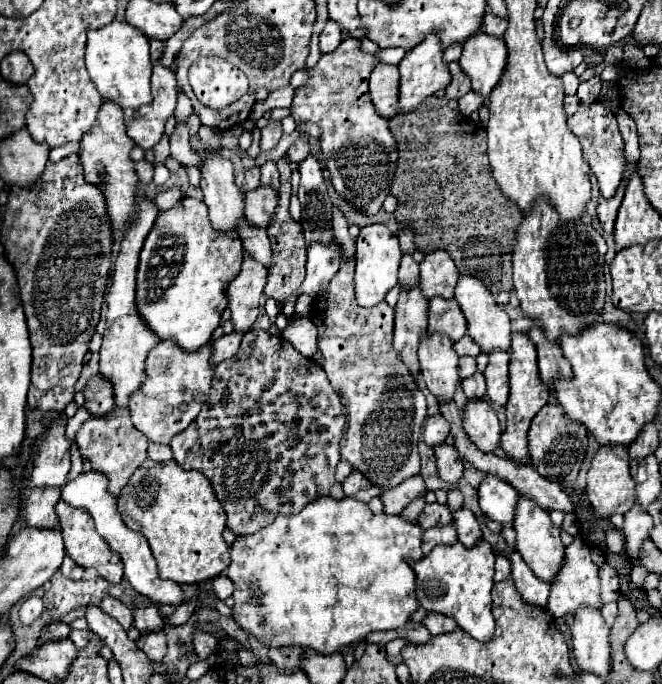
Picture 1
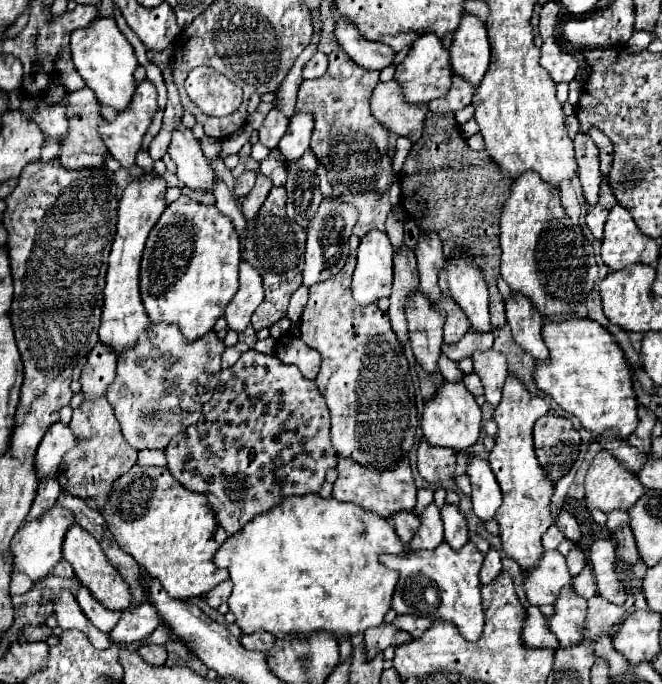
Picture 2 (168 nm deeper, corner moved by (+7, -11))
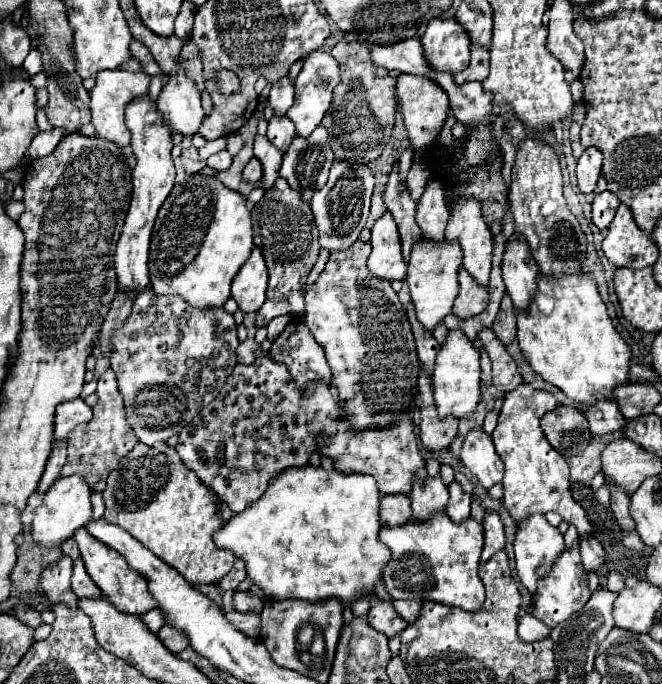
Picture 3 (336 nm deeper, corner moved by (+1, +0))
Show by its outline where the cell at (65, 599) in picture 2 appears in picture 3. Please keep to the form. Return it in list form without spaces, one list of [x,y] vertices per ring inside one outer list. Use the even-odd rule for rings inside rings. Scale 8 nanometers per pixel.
[[[62,556],[56,564],[50,564],[42,570],[40,588],[48,596],[50,604],[66,604],[68,608],[78,608],[78,598],[74,596],[70,588],[70,576],[72,576],[72,560],[68,556]]]

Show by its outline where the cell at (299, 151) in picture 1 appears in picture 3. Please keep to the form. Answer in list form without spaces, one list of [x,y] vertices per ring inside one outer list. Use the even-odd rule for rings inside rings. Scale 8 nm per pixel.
[[[316,50],[308,58],[304,58],[304,66],[296,76],[296,100],[292,108],[286,112],[286,116],[294,122],[298,136],[310,136],[310,132],[322,122],[326,110],[330,108],[332,90],[338,86],[338,80],[340,80],[338,62],[326,50]]]

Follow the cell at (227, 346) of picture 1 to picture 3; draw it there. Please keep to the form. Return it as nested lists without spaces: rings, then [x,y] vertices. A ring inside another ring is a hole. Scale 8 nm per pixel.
[[[252,338],[240,342],[240,346],[238,346],[238,362],[252,364],[258,358],[258,354],[260,354],[260,346]]]

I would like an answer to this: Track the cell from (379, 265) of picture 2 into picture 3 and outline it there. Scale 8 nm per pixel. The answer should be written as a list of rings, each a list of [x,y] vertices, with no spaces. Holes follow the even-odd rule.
[[[390,212],[380,216],[372,228],[372,254],[368,258],[368,270],[384,280],[404,280],[406,262],[402,260],[400,234]]]

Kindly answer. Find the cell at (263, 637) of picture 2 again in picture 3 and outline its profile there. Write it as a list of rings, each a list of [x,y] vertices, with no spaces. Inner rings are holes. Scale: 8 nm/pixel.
[[[236,590],[236,592],[234,592],[234,606],[236,606],[240,612],[260,612],[262,606],[264,606],[264,602],[262,602],[260,596],[252,594],[250,590],[246,590],[246,592]]]

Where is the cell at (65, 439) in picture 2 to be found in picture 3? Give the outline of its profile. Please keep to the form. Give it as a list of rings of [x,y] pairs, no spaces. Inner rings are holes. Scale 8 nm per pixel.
[[[74,398],[74,400],[58,404],[58,408],[56,408],[54,438],[56,440],[66,440],[68,434],[78,424],[86,424],[90,418],[92,418],[92,408],[82,398]]]

